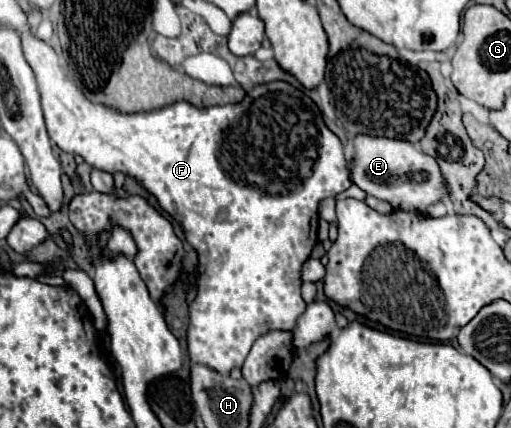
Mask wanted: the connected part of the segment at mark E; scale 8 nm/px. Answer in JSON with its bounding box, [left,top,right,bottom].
[353,136,449,212]

